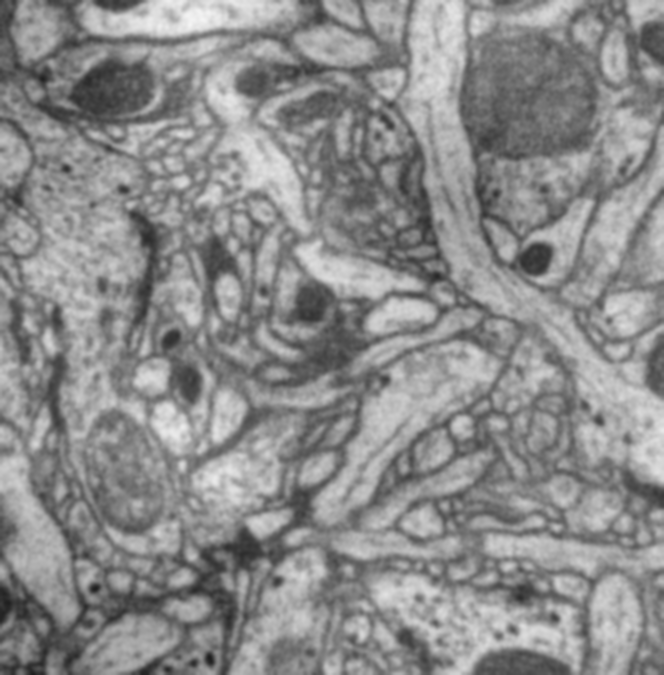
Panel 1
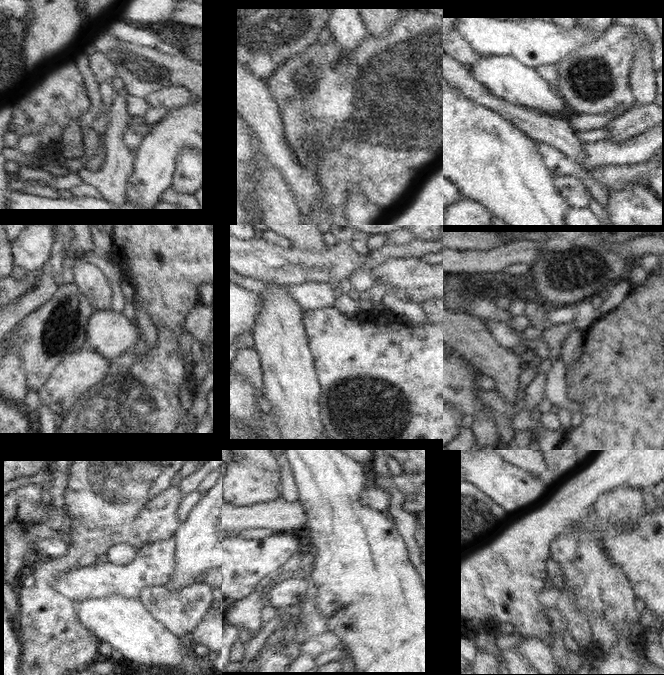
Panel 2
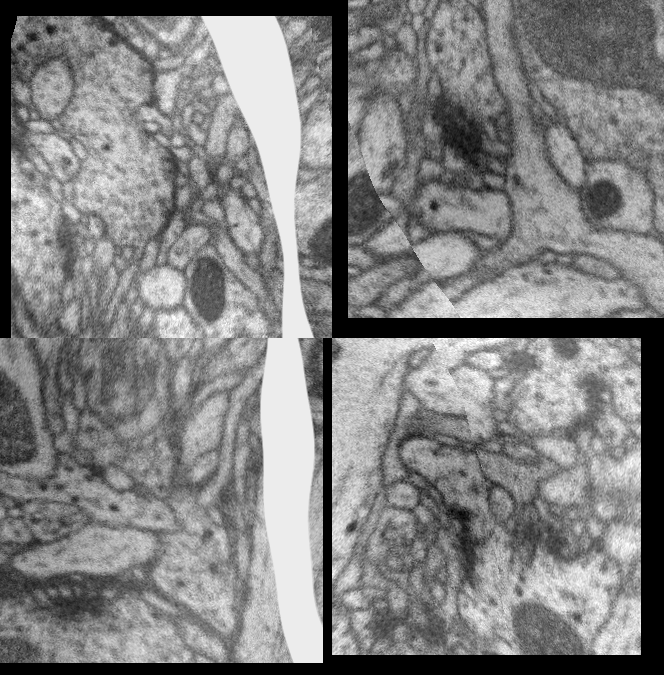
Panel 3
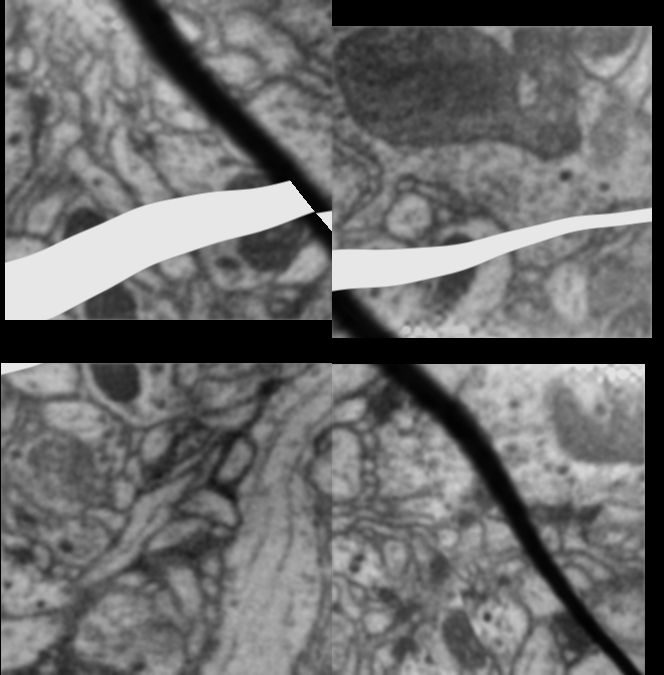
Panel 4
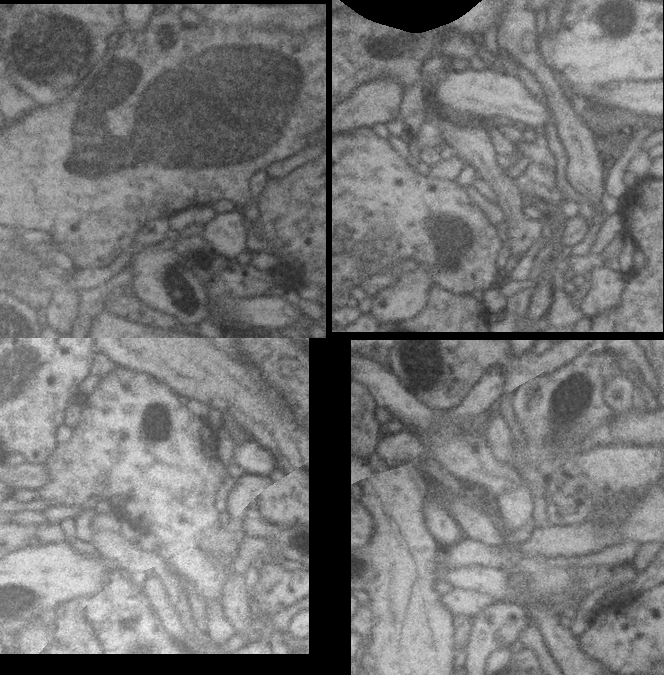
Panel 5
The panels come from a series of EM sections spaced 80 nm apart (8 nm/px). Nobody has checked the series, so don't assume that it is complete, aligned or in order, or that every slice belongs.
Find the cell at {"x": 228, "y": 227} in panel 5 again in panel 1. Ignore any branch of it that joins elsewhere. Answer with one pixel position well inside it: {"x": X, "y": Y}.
{"x": 506, "y": 246}

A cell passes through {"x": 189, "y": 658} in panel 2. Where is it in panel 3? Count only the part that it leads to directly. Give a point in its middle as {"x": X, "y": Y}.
{"x": 95, "y": 550}

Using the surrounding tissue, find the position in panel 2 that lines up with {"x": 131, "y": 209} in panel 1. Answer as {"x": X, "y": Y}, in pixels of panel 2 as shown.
{"x": 573, "y": 425}

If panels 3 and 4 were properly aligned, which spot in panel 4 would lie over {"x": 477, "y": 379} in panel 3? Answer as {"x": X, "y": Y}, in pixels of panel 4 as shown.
{"x": 346, "y": 434}

